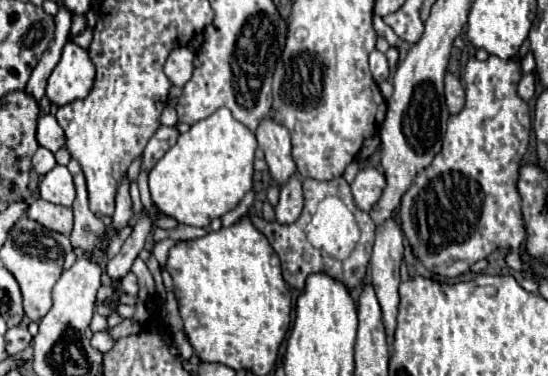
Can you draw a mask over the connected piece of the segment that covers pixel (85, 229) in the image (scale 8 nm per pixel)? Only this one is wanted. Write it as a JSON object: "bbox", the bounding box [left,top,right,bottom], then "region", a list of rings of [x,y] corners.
{"bbox":[67,158,107,250],"region":[[[73,158],[69,160],[67,168],[69,168],[71,176],[73,176],[75,190],[77,190],[77,198],[73,202],[75,222],[73,222],[73,232],[69,236],[71,246],[73,248],[81,248],[81,250],[103,248],[107,226],[89,210],[89,200],[87,200],[87,188],[85,188],[83,170],[81,170],[79,162],[73,160]]]}

